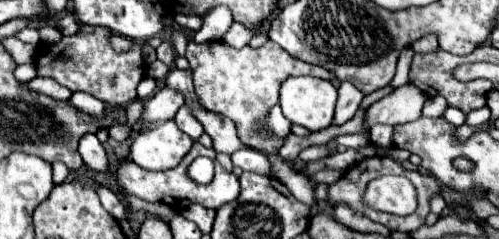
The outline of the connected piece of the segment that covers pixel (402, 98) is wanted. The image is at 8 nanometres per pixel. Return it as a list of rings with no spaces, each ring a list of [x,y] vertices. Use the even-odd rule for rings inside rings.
[[[404,84],[392,90],[388,96],[378,100],[366,110],[364,120],[372,124],[406,124],[422,114],[422,106],[428,96],[412,84]]]

